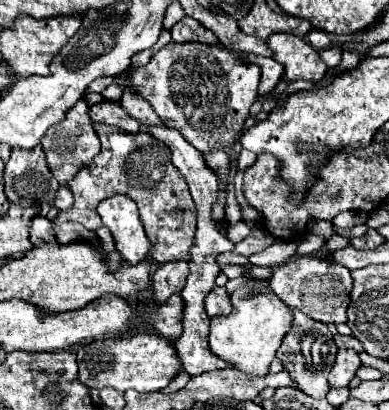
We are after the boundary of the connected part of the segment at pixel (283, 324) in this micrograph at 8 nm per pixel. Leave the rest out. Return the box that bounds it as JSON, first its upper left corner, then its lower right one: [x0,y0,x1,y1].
[210,287,292,377]

